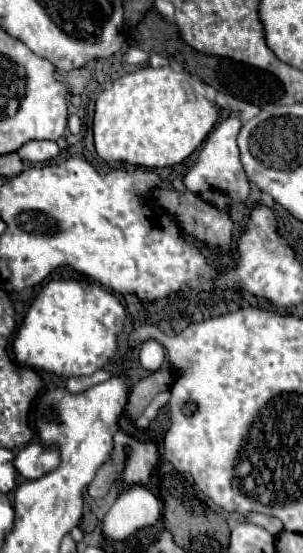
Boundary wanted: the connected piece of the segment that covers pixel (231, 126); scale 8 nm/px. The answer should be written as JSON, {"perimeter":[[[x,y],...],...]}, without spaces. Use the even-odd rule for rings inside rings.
{"perimeter":[[[227,117],[221,123],[217,123],[215,129],[203,141],[197,163],[185,175],[185,187],[189,191],[193,191],[203,201],[211,203],[213,207],[219,207],[222,211],[244,203],[250,193],[249,181],[245,177],[245,171],[243,171],[240,161],[239,147],[237,147],[237,133],[239,133],[241,125],[243,123],[239,117]]]}

